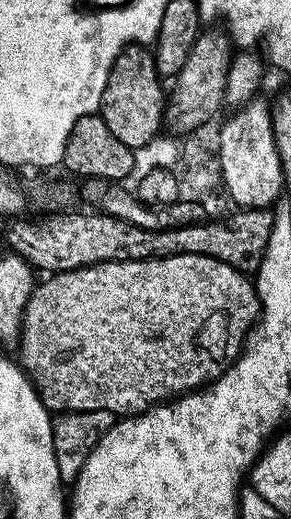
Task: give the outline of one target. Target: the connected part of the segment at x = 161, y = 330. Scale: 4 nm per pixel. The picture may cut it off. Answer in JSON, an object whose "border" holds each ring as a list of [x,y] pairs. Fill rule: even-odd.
{"border":[[[180,254],[179,256],[162,256],[159,260],[113,260],[84,266],[67,272],[55,272],[47,275],[46,280],[37,285],[28,298],[28,306],[22,315],[22,334],[20,363],[22,371],[30,378],[31,384],[42,399],[42,405],[51,413],[87,412],[88,410],[108,410],[115,417],[139,416],[155,404],[161,404],[171,398],[195,391],[220,379],[242,354],[250,329],[258,322],[260,305],[255,281],[245,272],[238,272],[232,266],[216,258],[200,254]]]}

